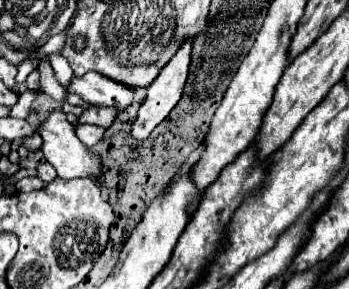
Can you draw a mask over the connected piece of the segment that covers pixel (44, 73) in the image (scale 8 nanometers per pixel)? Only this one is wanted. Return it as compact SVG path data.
M45 56L38 65L40 83L43 92L50 95L54 100L62 102L66 99L66 92L54 76L50 67L48 56Z

